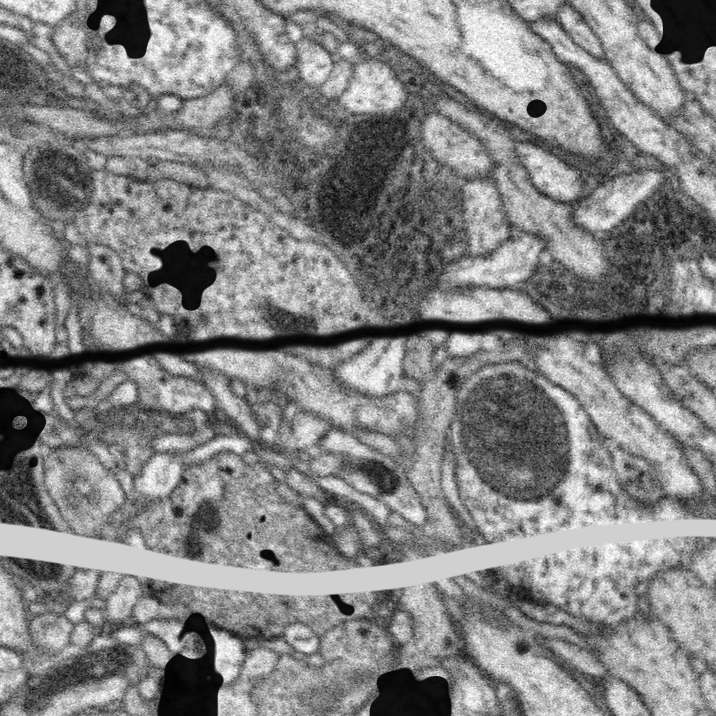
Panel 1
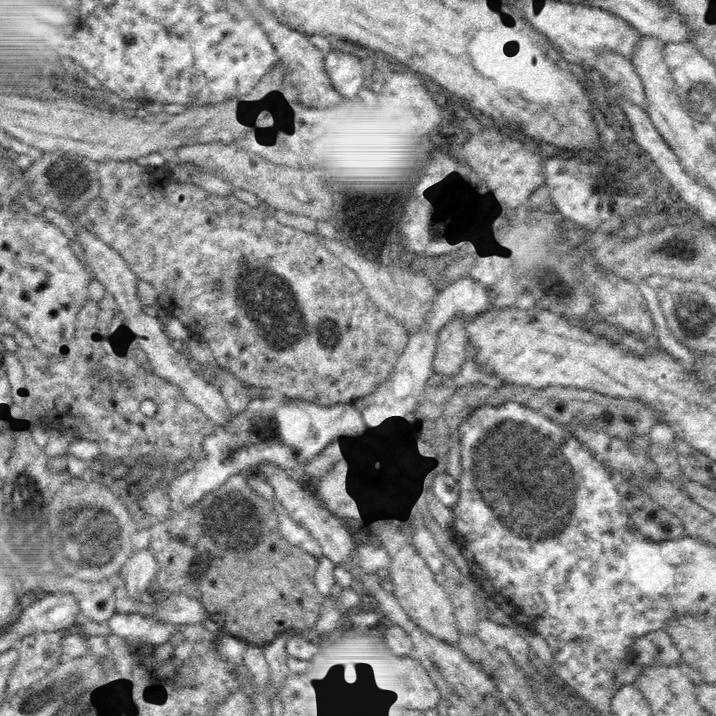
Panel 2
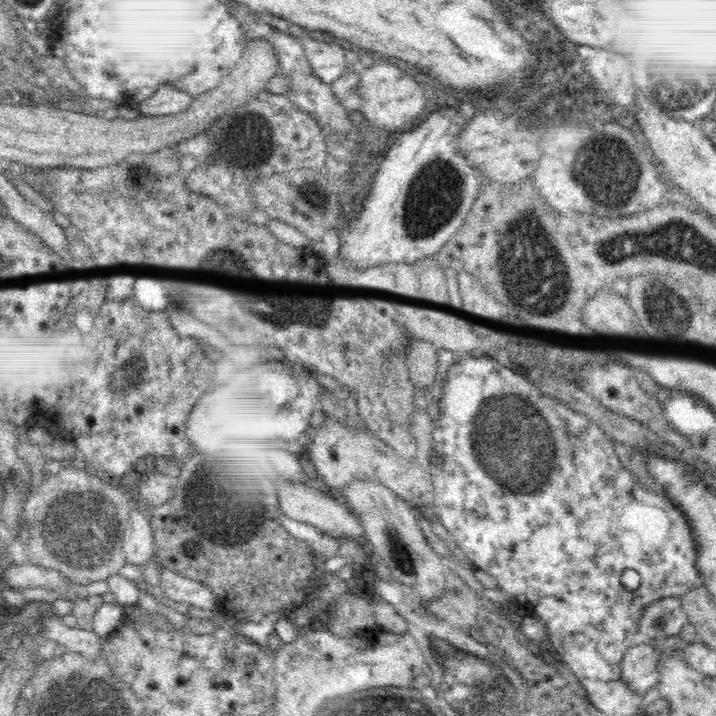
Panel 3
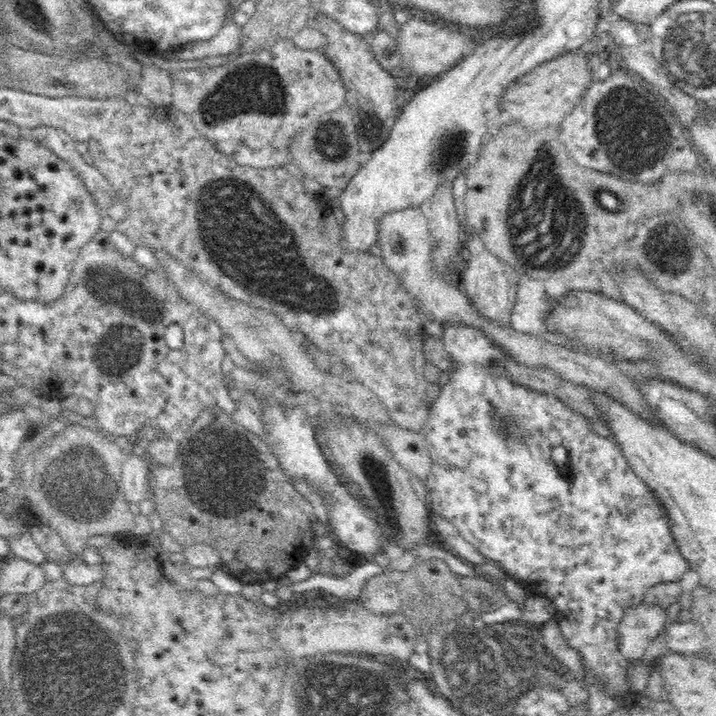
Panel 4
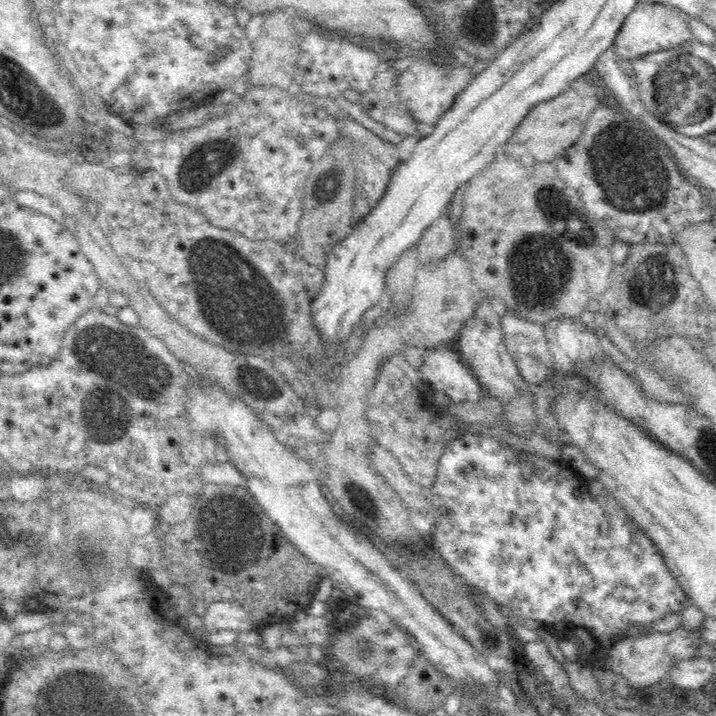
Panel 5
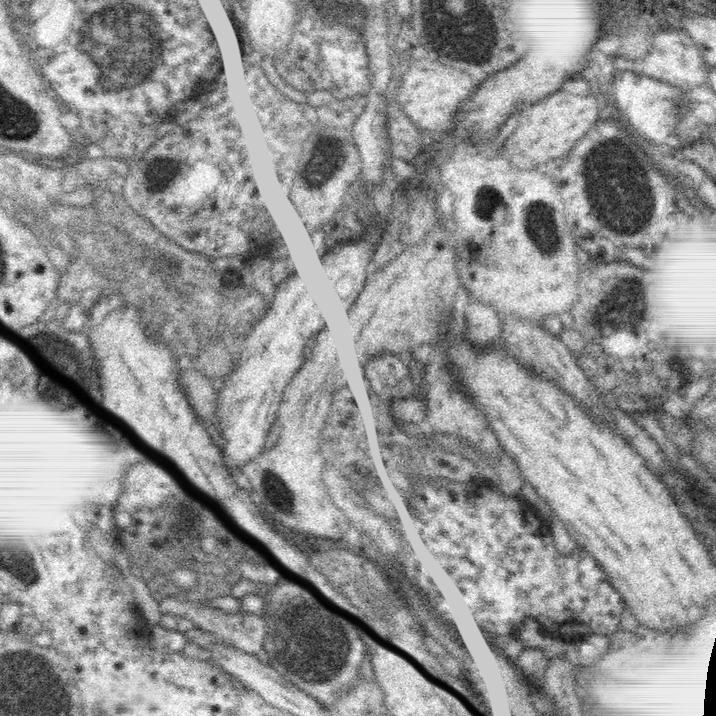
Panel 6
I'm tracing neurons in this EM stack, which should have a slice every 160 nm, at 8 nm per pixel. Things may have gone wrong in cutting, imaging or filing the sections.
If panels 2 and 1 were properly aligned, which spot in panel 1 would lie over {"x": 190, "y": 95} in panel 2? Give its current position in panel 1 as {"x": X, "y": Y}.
{"x": 166, "y": 84}

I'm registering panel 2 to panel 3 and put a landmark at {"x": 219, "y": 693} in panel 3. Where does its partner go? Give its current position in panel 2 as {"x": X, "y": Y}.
{"x": 220, "y": 707}

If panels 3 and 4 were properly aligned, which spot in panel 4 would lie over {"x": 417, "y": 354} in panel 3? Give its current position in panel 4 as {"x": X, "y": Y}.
{"x": 422, "y": 334}

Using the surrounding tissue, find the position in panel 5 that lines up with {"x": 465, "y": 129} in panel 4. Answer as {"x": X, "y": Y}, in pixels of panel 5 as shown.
{"x": 454, "y": 179}

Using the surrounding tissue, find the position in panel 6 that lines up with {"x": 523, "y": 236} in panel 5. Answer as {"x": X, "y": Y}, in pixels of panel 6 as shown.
{"x": 500, "y": 251}

